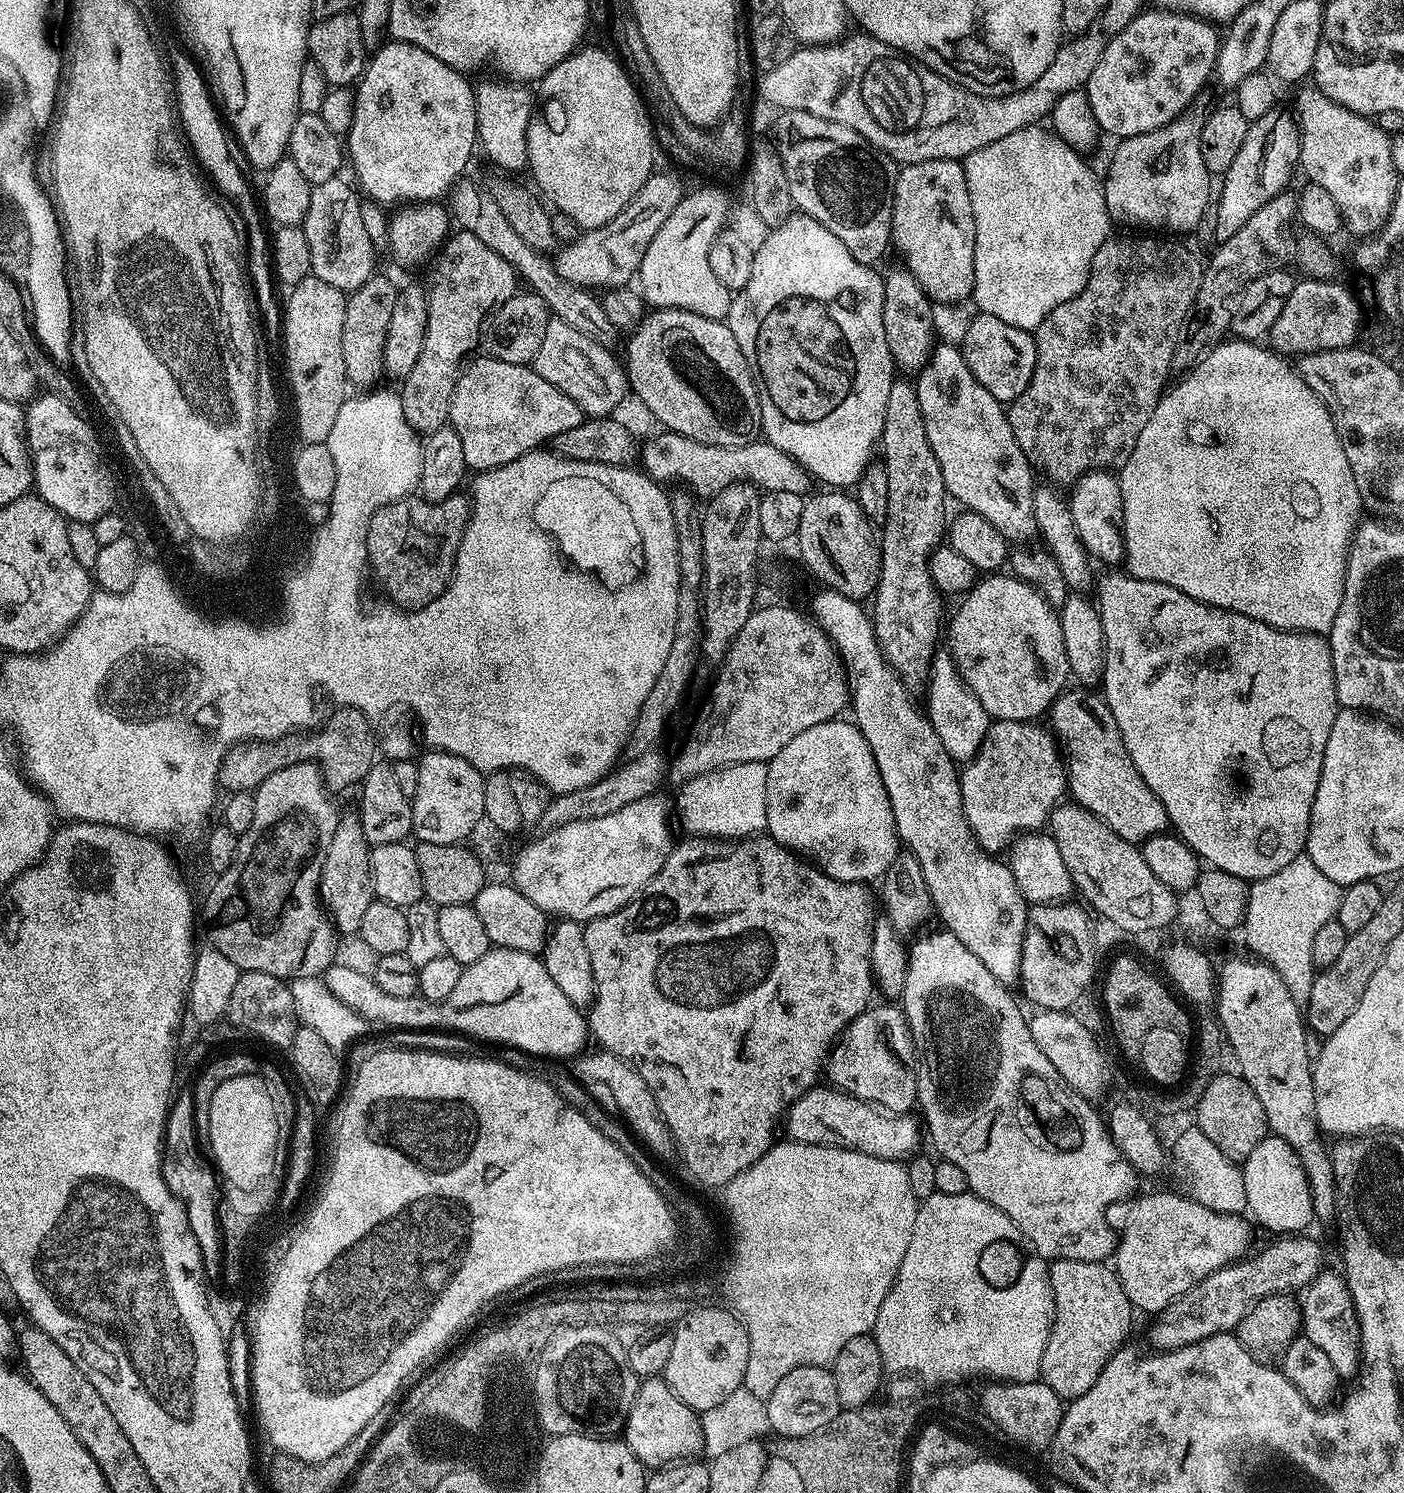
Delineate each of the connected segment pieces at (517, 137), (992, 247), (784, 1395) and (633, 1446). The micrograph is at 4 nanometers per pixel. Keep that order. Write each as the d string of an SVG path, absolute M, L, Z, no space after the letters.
M488 80L485 84L476 84L476 134L479 147L497 164L504 168L507 164L525 163L528 154L528 129L533 123L532 120L532 96L527 92L525 85L520 82L504 82L499 84L496 80Z
M1033 126L1014 130L1014 134L1006 134L1006 138L998 138L998 142L990 142L990 146L982 146L982 150L974 150L974 154L964 157L962 163L966 174L966 186L970 190L970 206L974 210L974 286L971 299L976 300L980 312L990 314L1010 326L1035 330L1043 322L1046 314L1054 310L1054 306L1062 306L1062 302L1070 302L1088 285L1088 275L1094 262L1094 254L1098 254L1098 246L1109 238L1110 221L1106 210L1103 179L1087 164L1081 153L1064 144L1049 131L1043 132L1043 127Z
M802 1366L790 1370L766 1401L769 1412L769 1426L777 1437L805 1436L814 1434L814 1430L822 1430L842 1411L838 1398L838 1386L834 1386L834 1378L827 1367Z
M650 1376L639 1381L634 1398L634 1406L630 1406L630 1414L626 1418L622 1429L622 1439L630 1446L630 1450L644 1465L645 1469L655 1470L661 1466L667 1466L673 1462L683 1461L692 1451L701 1447L700 1425L697 1413L692 1411L674 1390L660 1376Z

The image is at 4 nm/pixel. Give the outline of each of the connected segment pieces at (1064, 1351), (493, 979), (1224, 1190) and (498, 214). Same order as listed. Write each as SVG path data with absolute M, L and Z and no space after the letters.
M1054 1260L1049 1263L1048 1277L1054 1294L1054 1306L1056 1317L1052 1323L1052 1333L1046 1342L1045 1354L1052 1356L1064 1356L1068 1358L1068 1370L1084 1370L1084 1386L1094 1386L1110 1358L1125 1347L1128 1331L1132 1328L1132 1315L1134 1309L1132 1303L1126 1298L1126 1294L1120 1285L1120 1279L1115 1271L1107 1263L1095 1260L1094 1262L1082 1262L1081 1260Z
M493 947L478 962L467 965L454 985L450 998L439 1002L424 999L417 994L410 998L397 998L395 994L386 994L382 986L378 986L372 980L367 971L359 972L348 964L334 962L325 970L324 985L350 1010L358 1013L369 1025L381 1024L384 1028L430 1028L429 1030L451 1030L456 1034L463 1034L472 1038L477 1036L480 1040L493 1040L496 1044L507 1046L509 1049L517 1049L521 1053L533 1052L536 1056L568 1056L572 1058L585 1047L584 1039L589 1039L590 1033L583 1011L562 990L558 990L554 978L546 970L543 959L539 955L523 952L522 950L506 950Z
M1199 1126L1184 1128L1176 1136L1176 1156L1188 1175L1188 1188L1191 1199L1196 1200L1202 1206L1214 1210L1218 1214L1230 1214L1239 1216L1248 1212L1246 1202L1246 1182L1241 1165L1232 1160L1206 1134L1202 1134Z
M461 178L457 180L456 187L450 194L451 215L454 217L463 231L474 234L474 238L478 238L481 242L486 242L486 246L490 246L490 250L494 250L494 254L499 254L501 258L506 258L506 262L510 262L510 266L516 271L517 277L521 281L524 280L531 291L538 294L538 298L542 298L542 302L546 302L549 313L555 319L566 322L566 326L574 326L574 330L578 330L578 334L586 334L590 338L594 338L594 342L605 346L615 345L618 330L610 322L610 318L606 318L606 310L602 310L600 305L600 296L595 291L587 288L579 288L574 282L566 282L566 278L562 278L562 274L558 274L555 263L545 253L534 250L534 246L528 246L514 232L514 228L507 221L504 213L504 205L499 199L497 201L492 196L483 196L480 188L474 181L469 178Z

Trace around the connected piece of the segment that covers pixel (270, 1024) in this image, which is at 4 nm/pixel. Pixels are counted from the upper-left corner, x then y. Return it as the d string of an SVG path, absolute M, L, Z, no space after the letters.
M241 972L234 986L234 994L230 994L226 1020L241 1027L249 1037L257 1036L280 1050L286 1050L294 1042L298 1027L292 989L274 974Z

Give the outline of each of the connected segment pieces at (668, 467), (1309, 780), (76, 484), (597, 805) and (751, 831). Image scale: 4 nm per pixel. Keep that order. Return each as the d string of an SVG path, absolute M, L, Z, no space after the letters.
M660 430L657 436L650 437L645 444L642 444L638 452L638 460L641 465L644 463L642 465L644 475L649 476L657 484L661 486L685 484L686 487L692 488L688 490L696 498L701 498L700 496L713 498L732 485L751 485L757 490L763 490L765 493L787 490L790 494L804 496L808 492L806 491L808 484L810 485L808 472L794 458L790 458L782 450L778 450L767 442L753 442L746 446L727 448L726 446L710 446L702 442L694 442L677 432Z
M1120 570L1106 571L1108 573L1101 580L1099 577L1094 584L1094 593L1096 592L1094 600L1100 610L1102 630L1104 631L1104 679L1102 681L1102 695L1104 701L1108 703L1110 714L1114 714L1114 722L1118 722L1118 730L1122 734L1122 742L1126 746L1126 750L1130 754L1130 758L1134 762L1138 774L1142 774L1146 786L1150 786L1150 790L1156 795L1158 802L1162 802L1162 806L1168 815L1171 831L1179 836L1180 839L1185 840L1205 865L1225 871L1228 874L1237 875L1238 878L1247 882L1265 880L1266 878L1270 878L1272 874L1278 874L1278 870L1282 870L1282 866L1294 862L1294 858L1301 855L1308 846L1310 814L1314 806L1314 794L1318 794L1318 782L1322 774L1322 758L1326 754L1326 738L1330 738L1330 730L1334 726L1338 711L1336 703L1336 679L1334 678L1334 670L1332 669L1332 647L1329 646L1327 639L1323 635L1314 632L1285 632L1279 628L1272 628L1266 622L1258 622L1254 618L1246 618L1246 614L1238 614L1237 612L1222 610L1221 608L1212 608L1209 604L1198 602L1194 598L1190 598L1190 594L1182 594L1182 590L1174 590L1174 586L1166 586L1162 582L1154 582L1153 580L1143 580L1124 570L1121 570L1121 572L1116 571Z
M47 399L39 403L34 400L27 405L24 414L24 430L28 438L28 451L32 458L32 478L34 481L35 495L42 497L54 510L58 510L68 520L93 521L102 514L110 512L108 477L105 476L104 468L100 467L96 457L95 444L92 436L89 436L88 428L76 420L64 404L58 400Z
M655 751L647 752L642 754L642 758L623 763L620 770L618 768L582 790L559 793L545 810L543 823L548 823L547 827L553 830L562 824L579 820L606 818L606 814L618 814L618 810L622 810L622 806L630 806L630 802L638 802L642 798L653 795L656 792L655 788L660 783L663 785L666 780L666 760L656 755Z
M755 760L735 764L691 780L683 789L684 801L680 804L680 824L692 838L719 838L732 842L737 838L752 838L767 829L766 778L767 763Z

